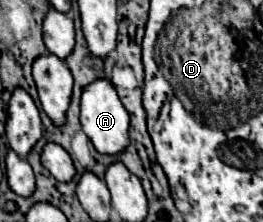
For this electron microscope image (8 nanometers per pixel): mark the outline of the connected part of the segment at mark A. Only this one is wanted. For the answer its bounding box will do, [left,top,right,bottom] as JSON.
[81,78,129,154]

